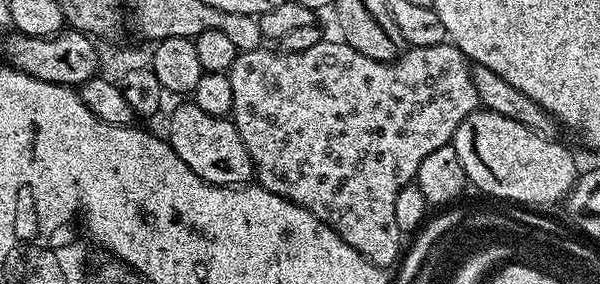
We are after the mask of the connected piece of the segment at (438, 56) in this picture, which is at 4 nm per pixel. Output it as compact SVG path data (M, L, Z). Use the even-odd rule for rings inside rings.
M324 38L319 41L317 46L309 46L307 50L301 50L300 52L284 52L282 50L276 50L267 48L271 46L260 46L255 49L251 49L248 52L240 51L236 55L235 60L232 62L227 77L229 78L229 86L233 86L233 106L231 107L230 119L235 121L237 130L241 134L241 142L245 142L245 150L249 150L249 158L253 162L255 167L254 179L258 181L262 187L267 188L273 194L278 196L284 196L286 200L291 200L295 204L300 204L303 208L308 208L312 214L318 220L324 220L329 227L332 228L343 240L349 242L351 246L357 249L364 257L374 262L379 267L392 267L392 263L396 263L401 256L401 248L399 250L399 239L401 239L401 233L397 226L397 194L401 194L401 190L406 184L412 183L415 180L417 170L421 166L421 158L427 157L429 154L433 154L433 150L437 150L437 146L445 146L452 143L455 139L455 131L457 126L461 126L461 122L465 122L465 118L471 112L476 111L480 107L479 95L477 94L477 86L473 86L473 78L471 77L471 64L466 56L464 56L461 49L455 47L454 44L448 42L445 44L438 44L437 46L425 46L424 48L408 47L406 51L402 53L398 58L384 62L381 60L374 60L373 58L365 58L365 54L361 54L357 50L353 50L349 45L340 42L338 39L330 40L330 38Z

